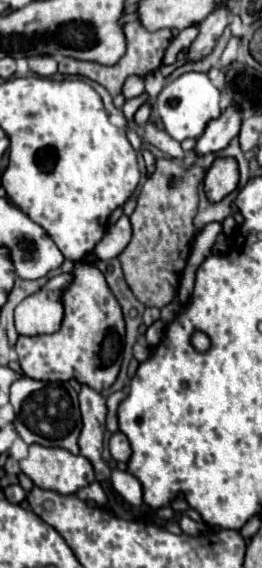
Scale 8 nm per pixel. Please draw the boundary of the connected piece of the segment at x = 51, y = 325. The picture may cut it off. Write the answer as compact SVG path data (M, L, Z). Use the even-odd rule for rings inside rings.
M58 274L46 282L38 292L28 296L16 308L16 330L24 336L52 334L62 322L62 290L72 282L72 274Z

